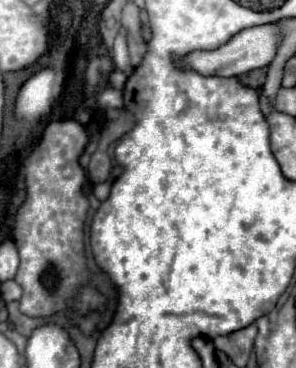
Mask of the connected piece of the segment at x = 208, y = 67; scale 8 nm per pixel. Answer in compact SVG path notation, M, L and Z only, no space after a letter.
M262 24L262 26L252 26L242 30L240 34L236 34L228 44L220 46L218 50L212 52L192 52L188 56L182 58L180 66L188 66L194 68L198 74L204 76L240 76L246 74L254 68L262 68L268 66L280 46L280 30L278 24Z

